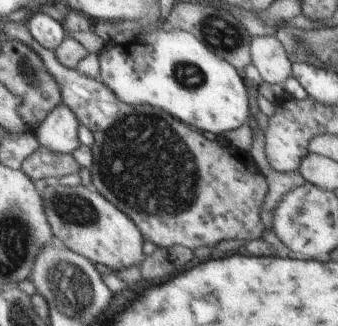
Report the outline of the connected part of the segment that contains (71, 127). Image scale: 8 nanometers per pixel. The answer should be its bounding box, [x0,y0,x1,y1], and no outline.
[34,102,81,154]

